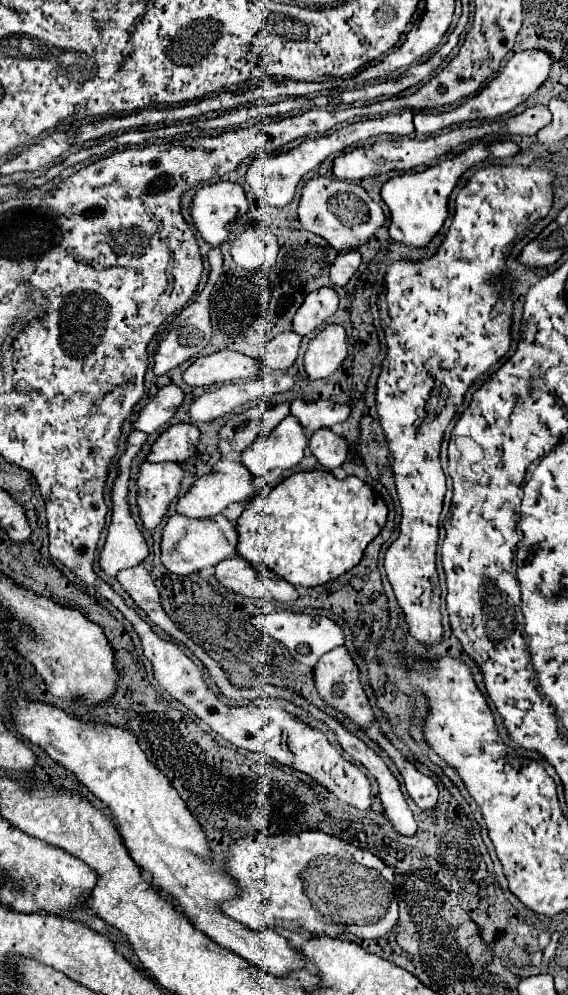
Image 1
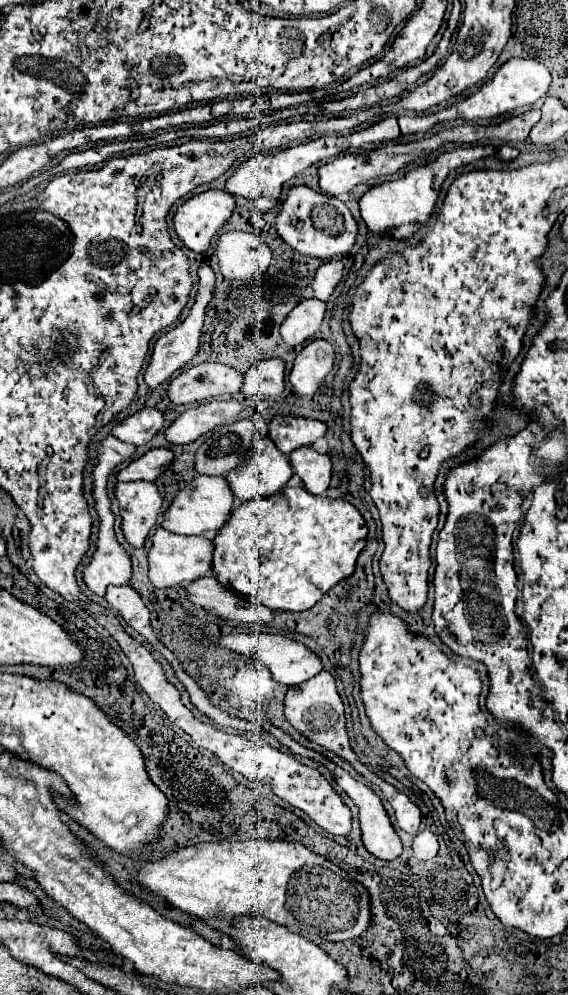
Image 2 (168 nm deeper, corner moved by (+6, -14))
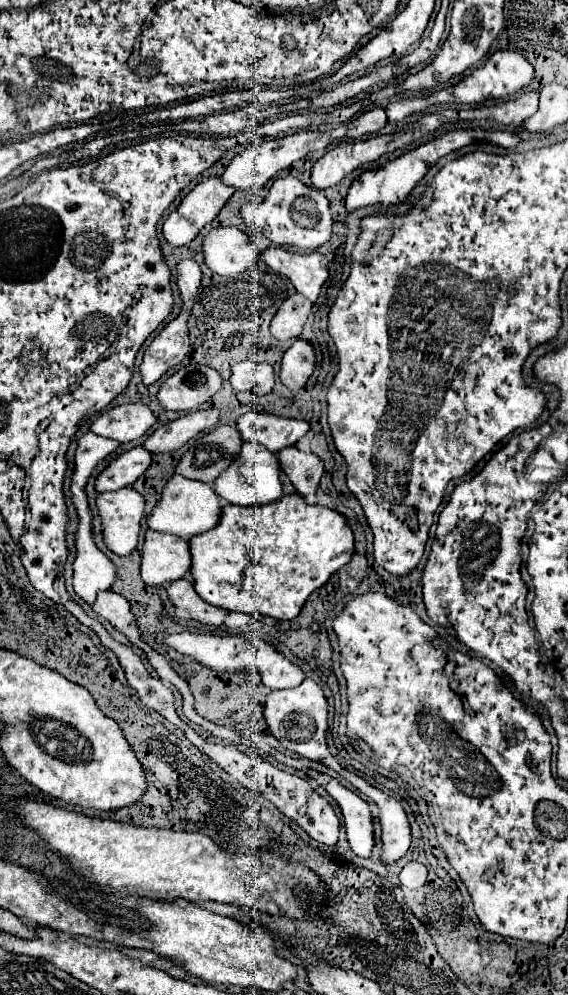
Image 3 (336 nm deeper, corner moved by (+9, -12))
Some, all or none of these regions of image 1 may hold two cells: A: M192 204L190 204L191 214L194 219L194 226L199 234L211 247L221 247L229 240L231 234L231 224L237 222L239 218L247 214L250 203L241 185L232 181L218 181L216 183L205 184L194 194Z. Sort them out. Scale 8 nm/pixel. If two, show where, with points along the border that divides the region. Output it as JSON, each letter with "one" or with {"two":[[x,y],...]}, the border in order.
{"A":"one"}

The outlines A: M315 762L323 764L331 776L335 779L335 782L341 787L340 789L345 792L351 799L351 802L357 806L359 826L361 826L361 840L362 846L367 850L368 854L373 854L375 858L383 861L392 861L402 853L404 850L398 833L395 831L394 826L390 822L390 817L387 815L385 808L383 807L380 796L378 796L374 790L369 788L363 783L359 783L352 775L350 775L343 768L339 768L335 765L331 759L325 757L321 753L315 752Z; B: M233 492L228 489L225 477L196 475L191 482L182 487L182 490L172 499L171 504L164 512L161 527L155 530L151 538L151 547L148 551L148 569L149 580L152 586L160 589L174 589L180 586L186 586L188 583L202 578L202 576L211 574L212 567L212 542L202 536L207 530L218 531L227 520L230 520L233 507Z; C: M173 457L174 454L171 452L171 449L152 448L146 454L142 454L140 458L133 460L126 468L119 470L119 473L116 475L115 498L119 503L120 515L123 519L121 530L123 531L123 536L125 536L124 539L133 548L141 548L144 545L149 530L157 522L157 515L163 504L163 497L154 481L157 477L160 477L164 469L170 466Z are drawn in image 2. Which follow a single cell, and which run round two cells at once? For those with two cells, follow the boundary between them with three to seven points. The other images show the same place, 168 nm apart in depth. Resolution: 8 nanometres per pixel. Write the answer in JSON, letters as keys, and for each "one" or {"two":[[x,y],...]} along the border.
{"A":"one","B":{"two":[[161,527],[177,534],[201,535]]},"C":{"two":[[153,482],[137,479],[119,481],[117,483]]}}

